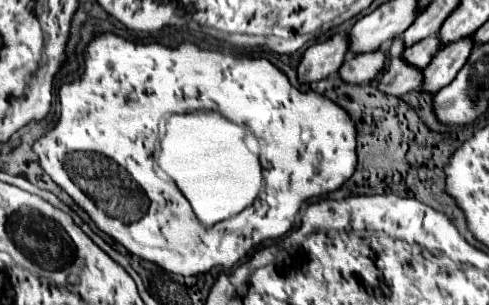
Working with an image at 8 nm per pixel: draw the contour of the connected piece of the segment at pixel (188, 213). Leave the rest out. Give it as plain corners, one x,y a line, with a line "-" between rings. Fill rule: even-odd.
100,34
86,46
86,70
76,82
76,96
72,98
70,94
68,98
68,86
62,86
60,106
60,122
34,144
34,152
38,154
44,172
90,214
104,234
112,236
142,260
150,260
180,276
196,276
208,272
212,266
232,268
262,240
284,236
294,226
296,212
304,200
340,188
356,168
356,128
338,104
316,92
296,90
266,58
202,50
192,42
184,42
178,48
166,48
162,44
134,44
114,34
-
198,108
214,108
220,118
226,118
228,132
246,134
244,142
258,158
260,149
266,176
266,184
250,208
210,228
198,224
188,200
174,188
174,182
160,180
152,170
152,154
162,116
196,112

